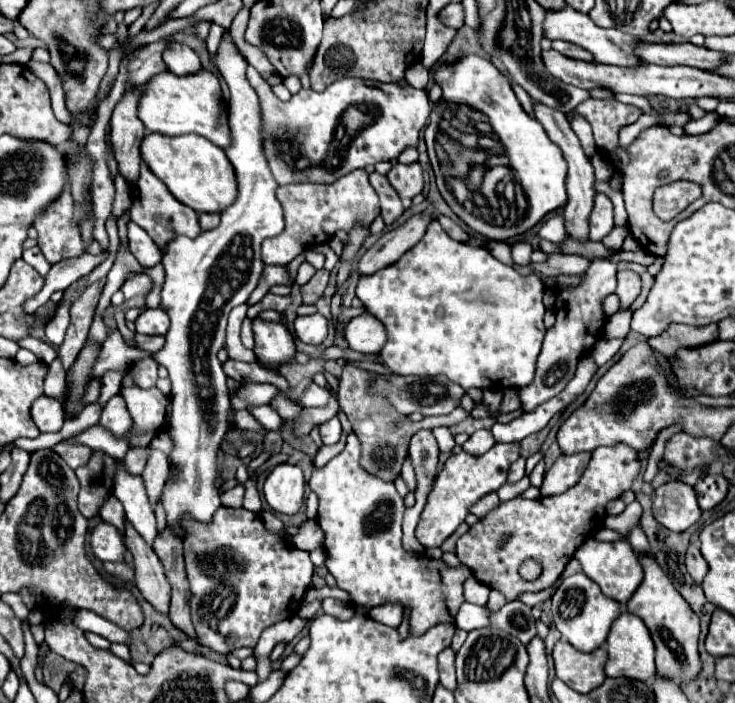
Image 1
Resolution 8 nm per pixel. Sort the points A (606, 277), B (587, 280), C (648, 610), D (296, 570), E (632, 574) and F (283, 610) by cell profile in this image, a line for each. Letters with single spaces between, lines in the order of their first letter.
A B
C
D F
E

